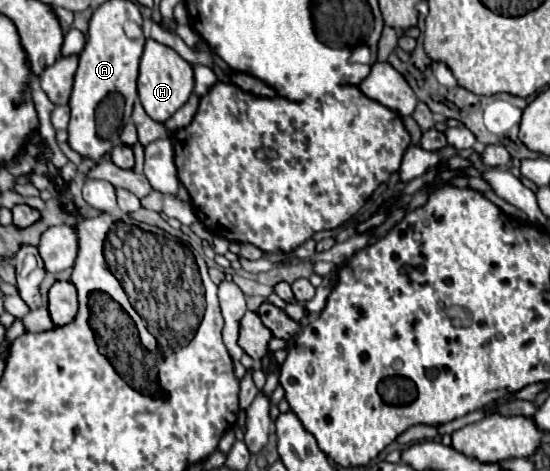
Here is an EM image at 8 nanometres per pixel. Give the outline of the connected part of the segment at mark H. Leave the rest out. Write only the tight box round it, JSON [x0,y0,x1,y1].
[137,40,194,122]

